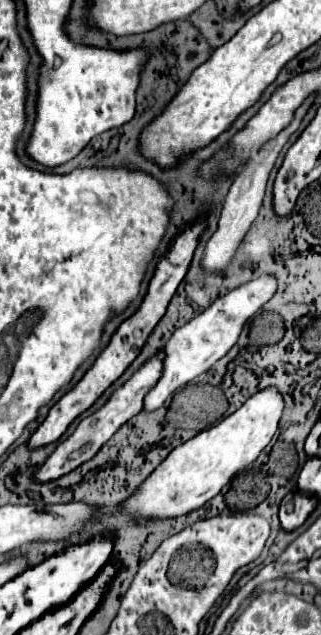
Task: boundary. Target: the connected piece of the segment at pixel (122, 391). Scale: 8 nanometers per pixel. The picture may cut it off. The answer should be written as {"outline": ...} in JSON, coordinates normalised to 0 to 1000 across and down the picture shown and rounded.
{"outline":[[[511,548],[492,551],[474,564],[461,564],[368,614],[355,614],[349,624],[336,627],[336,633],[312,646],[299,646],[293,652],[268,655],[237,671],[237,677],[206,693],[193,693],[174,702],[174,709],[137,724],[137,731],[106,740],[100,756],[131,759],[131,762],[137,759],[162,759],[162,756],[181,756],[187,750],[237,740],[249,731],[274,728],[318,706],[318,699],[336,696],[361,683],[361,677],[380,668],[393,668],[405,658],[417,658],[449,643],[449,624],[474,614],[474,605],[486,605],[486,598],[498,598],[498,592],[505,592],[505,570],[511,570]]]}

